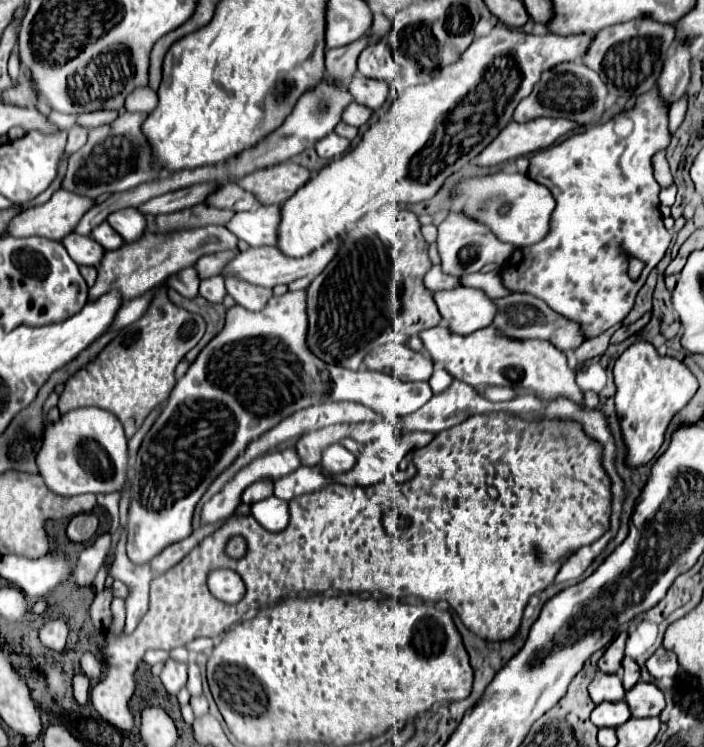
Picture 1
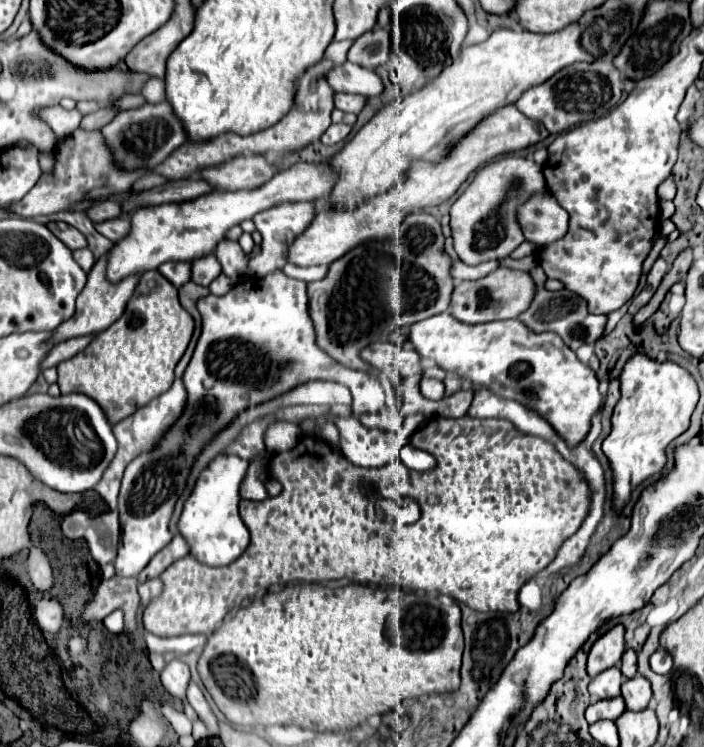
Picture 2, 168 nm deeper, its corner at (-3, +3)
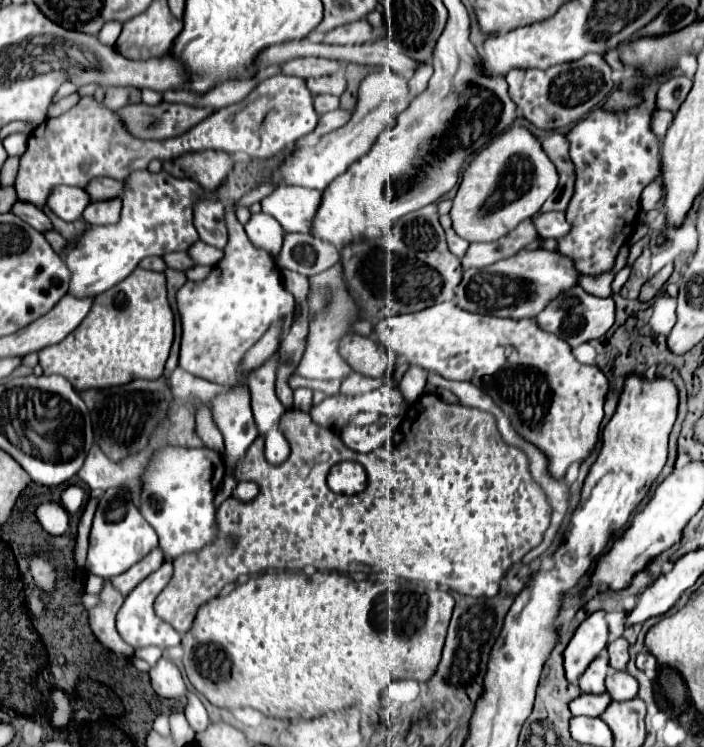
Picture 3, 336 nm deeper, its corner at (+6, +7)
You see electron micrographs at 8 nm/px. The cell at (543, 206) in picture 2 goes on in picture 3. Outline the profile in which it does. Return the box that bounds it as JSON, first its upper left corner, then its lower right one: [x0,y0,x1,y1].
[535,213,571,239]

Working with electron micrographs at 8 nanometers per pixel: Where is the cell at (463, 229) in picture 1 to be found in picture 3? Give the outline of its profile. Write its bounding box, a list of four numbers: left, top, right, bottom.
[451,123,559,241]

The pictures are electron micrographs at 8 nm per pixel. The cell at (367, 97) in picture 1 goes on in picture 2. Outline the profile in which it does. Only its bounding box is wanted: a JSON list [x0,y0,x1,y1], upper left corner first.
[330,61,384,99]

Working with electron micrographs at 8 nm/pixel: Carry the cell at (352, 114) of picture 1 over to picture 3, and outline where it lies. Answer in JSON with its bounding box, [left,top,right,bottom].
[305,75,345,95]

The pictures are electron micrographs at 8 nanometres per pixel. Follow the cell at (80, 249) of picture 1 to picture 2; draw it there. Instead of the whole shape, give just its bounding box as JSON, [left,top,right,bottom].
[48,221,88,251]

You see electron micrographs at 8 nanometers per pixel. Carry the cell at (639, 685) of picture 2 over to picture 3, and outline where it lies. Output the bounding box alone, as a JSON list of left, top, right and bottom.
[605,671,639,701]

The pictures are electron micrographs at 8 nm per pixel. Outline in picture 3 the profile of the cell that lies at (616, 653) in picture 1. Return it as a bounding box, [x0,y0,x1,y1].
[563,611,607,683]

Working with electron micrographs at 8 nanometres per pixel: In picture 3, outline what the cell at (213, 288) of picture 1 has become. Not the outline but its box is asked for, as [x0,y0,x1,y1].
[163,251,195,271]

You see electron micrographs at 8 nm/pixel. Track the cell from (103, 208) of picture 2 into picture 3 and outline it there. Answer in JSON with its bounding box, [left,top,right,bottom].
[45,185,89,221]

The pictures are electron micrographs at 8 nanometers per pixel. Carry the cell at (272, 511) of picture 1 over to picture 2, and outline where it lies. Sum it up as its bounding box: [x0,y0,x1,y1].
[242,455,268,501]

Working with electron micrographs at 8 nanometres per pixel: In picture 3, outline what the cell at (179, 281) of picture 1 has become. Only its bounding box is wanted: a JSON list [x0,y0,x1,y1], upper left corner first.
[139,257,167,271]

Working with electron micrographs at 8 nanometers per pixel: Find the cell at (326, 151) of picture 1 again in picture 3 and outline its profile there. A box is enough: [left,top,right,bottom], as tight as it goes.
[315,109,353,137]

